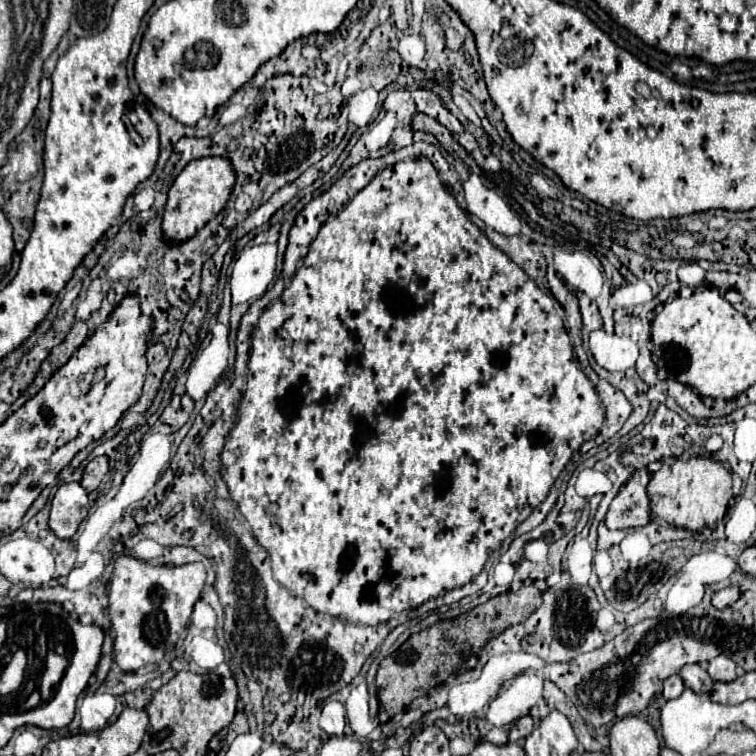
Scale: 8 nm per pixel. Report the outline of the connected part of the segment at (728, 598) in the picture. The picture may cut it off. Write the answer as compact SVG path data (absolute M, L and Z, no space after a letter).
M728 586L728 588L722 588L722 590L714 592L714 596L712 596L712 606L722 610L724 606L732 606L738 598L740 598L740 590Z

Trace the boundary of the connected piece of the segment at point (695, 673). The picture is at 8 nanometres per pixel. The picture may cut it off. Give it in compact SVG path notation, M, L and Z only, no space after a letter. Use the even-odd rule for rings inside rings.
M686 664L680 670L680 676L682 676L684 684L688 688L692 688L694 692L698 692L698 694L710 694L712 692L714 682L712 682L710 674L702 666L698 666L698 664Z

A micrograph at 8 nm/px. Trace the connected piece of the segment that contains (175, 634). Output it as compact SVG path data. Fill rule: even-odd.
M128 554L120 556L114 562L108 590L108 616L114 630L114 662L124 672L134 672L146 664L160 662L168 652L168 644L172 650L180 634L186 630L204 582L206 568L202 562L152 566Z

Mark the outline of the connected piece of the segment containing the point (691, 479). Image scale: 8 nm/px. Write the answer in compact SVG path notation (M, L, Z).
M672 458L662 462L662 468L652 474L648 482L648 498L652 514L666 520L676 528L702 530L704 526L716 526L728 510L728 500L732 498L732 472L712 458Z

